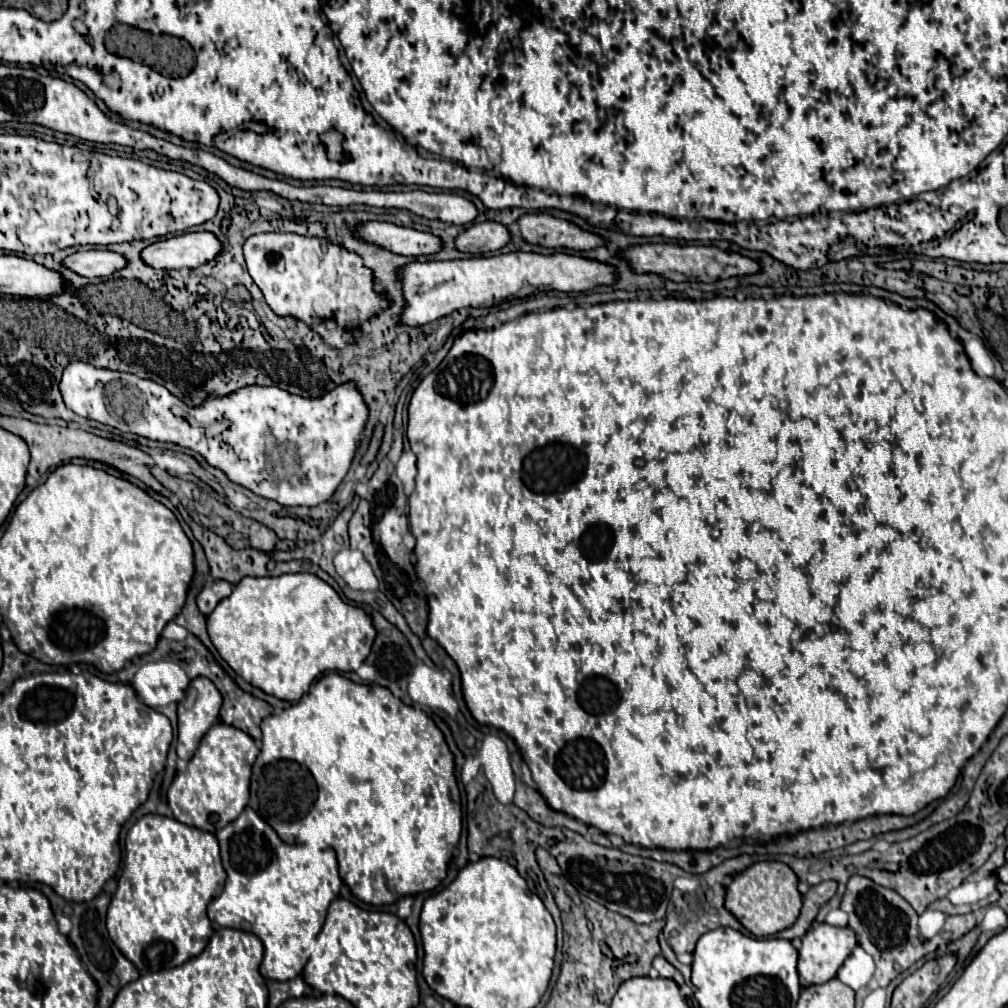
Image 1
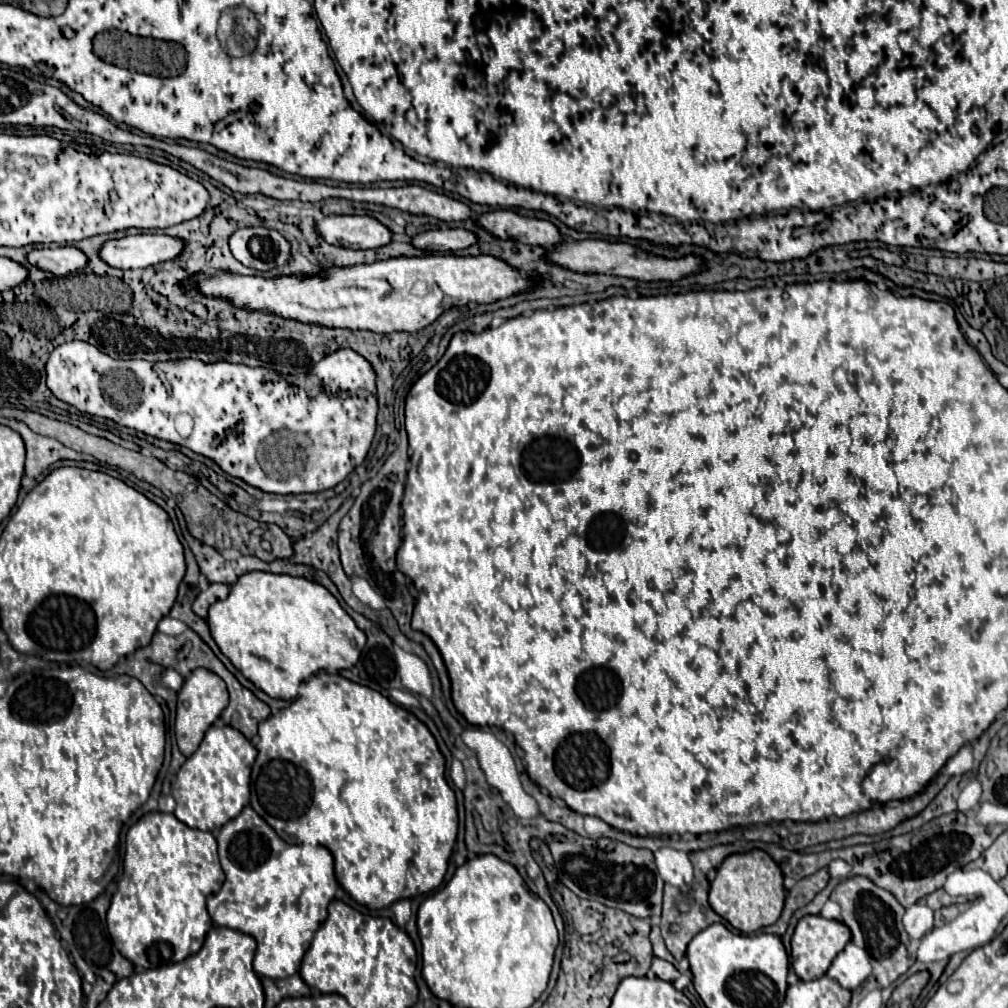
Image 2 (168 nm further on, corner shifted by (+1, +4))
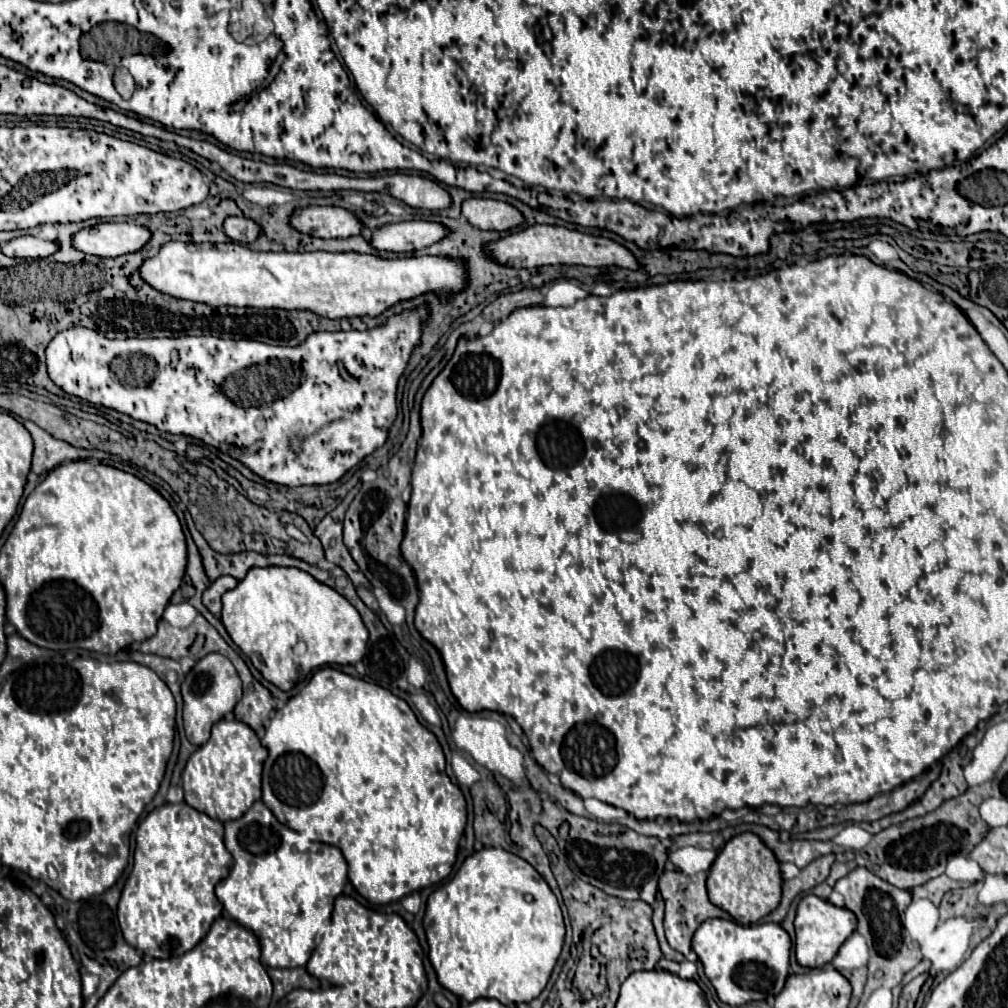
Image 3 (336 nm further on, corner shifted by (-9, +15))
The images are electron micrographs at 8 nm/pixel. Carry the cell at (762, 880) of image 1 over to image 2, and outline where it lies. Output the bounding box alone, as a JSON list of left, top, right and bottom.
[709,850,785,934]

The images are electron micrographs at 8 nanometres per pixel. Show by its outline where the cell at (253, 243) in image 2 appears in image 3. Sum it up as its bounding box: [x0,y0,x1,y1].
[223,217,265,243]

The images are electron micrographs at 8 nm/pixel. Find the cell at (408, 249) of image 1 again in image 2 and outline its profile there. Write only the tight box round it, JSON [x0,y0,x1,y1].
[315,216,391,250]

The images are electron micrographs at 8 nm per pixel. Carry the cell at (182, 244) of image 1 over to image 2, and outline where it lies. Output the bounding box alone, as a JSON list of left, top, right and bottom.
[99,234,183,270]

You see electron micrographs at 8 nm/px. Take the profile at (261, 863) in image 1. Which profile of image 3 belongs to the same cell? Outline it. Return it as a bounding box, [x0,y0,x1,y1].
[215,801,347,967]

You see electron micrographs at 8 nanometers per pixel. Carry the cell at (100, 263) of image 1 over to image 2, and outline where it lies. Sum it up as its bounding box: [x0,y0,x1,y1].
[27,246,87,276]

